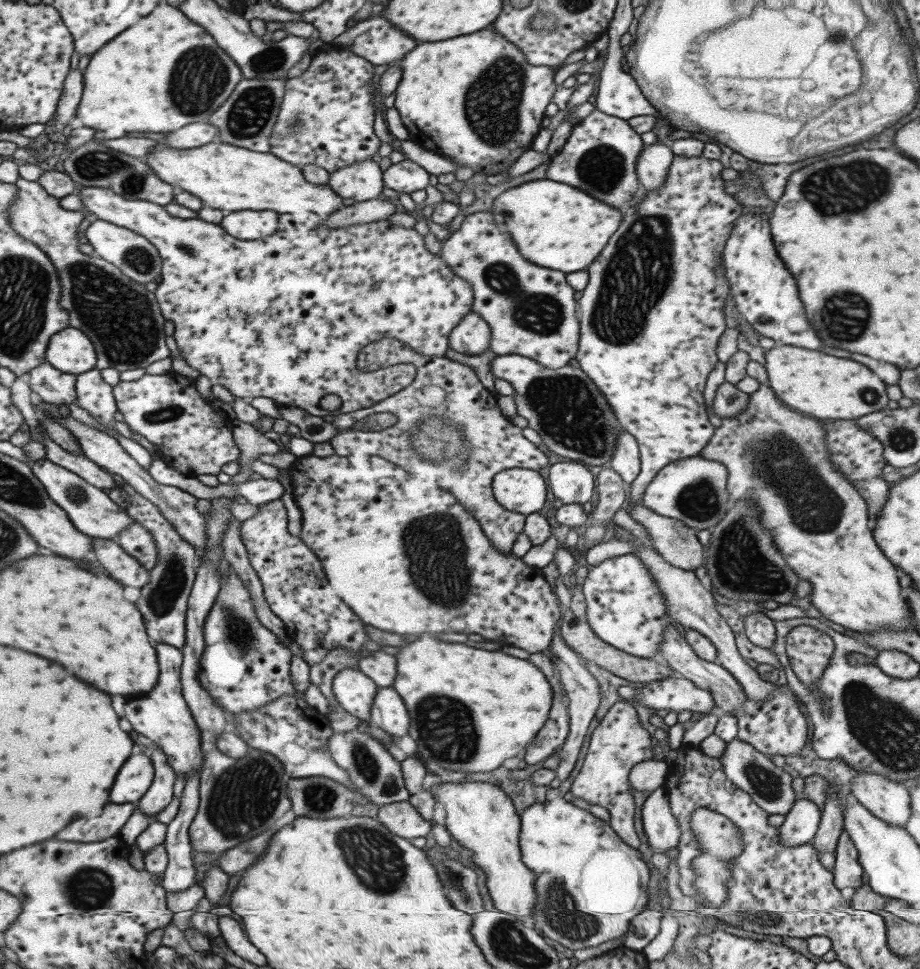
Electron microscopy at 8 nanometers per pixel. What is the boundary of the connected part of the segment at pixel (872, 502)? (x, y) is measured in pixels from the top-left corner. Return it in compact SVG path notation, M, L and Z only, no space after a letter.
M875 476L870 480L861 480L852 485L856 492L859 492L861 498L866 503L866 511L868 514L867 524L871 531L874 530L875 520L879 516L879 512L888 502L889 488L882 476Z

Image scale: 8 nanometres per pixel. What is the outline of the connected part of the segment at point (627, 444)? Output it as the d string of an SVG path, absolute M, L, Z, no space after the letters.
M627 432L616 437L615 448L607 466L629 485L639 472L639 451L636 441Z

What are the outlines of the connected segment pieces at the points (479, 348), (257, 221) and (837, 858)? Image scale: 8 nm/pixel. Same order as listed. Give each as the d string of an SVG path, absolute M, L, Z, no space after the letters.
M469 310L449 332L447 346L467 357L477 356L489 349L489 338L489 325L478 314Z
M238 210L221 219L221 227L233 238L255 240L277 230L278 214L271 210Z
M842 829L834 848L832 876L832 882L838 890L853 891L860 886L860 877L863 873L857 858L858 853L853 842L851 842L851 837L849 837L845 829Z

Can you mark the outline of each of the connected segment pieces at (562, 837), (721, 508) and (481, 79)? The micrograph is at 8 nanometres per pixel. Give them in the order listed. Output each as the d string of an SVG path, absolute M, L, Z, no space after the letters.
M537 802L519 815L519 843L523 864L536 875L535 907L527 921L529 925L557 944L571 950L590 951L627 932L630 921L649 902L647 883L649 870L637 849L628 846L609 826L587 810L565 802Z
M699 455L674 460L658 470L647 484L641 505L651 513L682 522L696 531L710 529L729 508L727 467L715 459Z
M477 30L475 34L465 34L465 36L459 36L459 38L447 38L443 42L423 42L423 44L417 44L411 52L405 53L401 60L398 60L399 68L401 68L401 78L399 84L394 90L395 99L393 108L397 110L403 126L407 127L407 132L411 140L418 142L418 145L433 153L441 154L445 158L449 159L451 163L455 163L458 167L469 166L474 172L487 174L497 174L507 170L525 150L531 148L531 143L541 128L541 119L544 117L545 106L551 103L553 98L553 92L557 85L553 83L553 76L559 68L567 66L567 64L573 64L578 60L583 59L585 47L579 50L575 50L569 53L569 56L563 60L561 65L555 67L549 66L533 66L533 64L527 62L525 55L519 51L519 47L512 45L507 41L505 37L501 37L499 33L491 30Z

